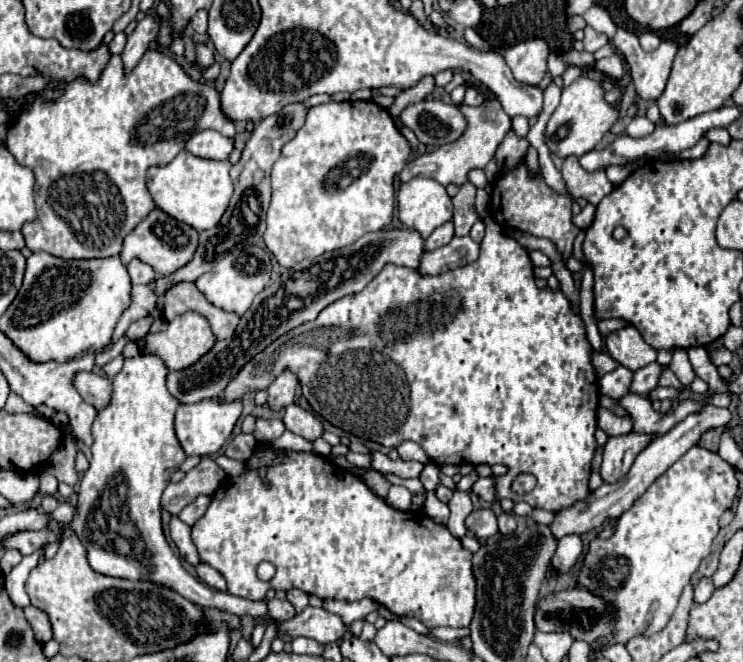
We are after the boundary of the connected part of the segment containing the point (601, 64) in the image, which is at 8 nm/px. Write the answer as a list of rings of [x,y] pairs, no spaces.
[[[611,55],[611,57],[603,57],[595,63],[595,69],[599,73],[603,73],[605,77],[611,77],[611,79],[619,79],[623,77],[623,65],[619,61],[617,55]]]

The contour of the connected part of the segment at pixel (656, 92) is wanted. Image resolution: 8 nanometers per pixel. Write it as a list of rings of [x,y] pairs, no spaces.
[[[617,29],[613,43],[631,65],[631,77],[639,97],[657,99],[665,89],[679,45],[673,41],[661,41],[655,51],[643,51],[637,37],[625,29]]]

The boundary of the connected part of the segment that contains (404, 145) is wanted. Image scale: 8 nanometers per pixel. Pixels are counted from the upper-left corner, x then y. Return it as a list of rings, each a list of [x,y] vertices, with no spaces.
[[[329,101],[311,107],[303,127],[283,145],[281,157],[273,165],[271,187],[273,197],[267,211],[265,245],[275,255],[279,265],[293,267],[303,259],[319,257],[327,251],[351,245],[365,233],[379,231],[391,223],[395,211],[393,179],[403,171],[409,159],[409,143],[395,127],[395,121],[375,101]]]

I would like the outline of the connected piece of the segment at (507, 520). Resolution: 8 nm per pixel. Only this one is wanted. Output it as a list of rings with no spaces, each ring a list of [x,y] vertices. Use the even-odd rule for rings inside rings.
[[[501,513],[499,515],[499,533],[503,533],[503,535],[511,535],[513,531],[515,531],[515,515],[513,513]]]

